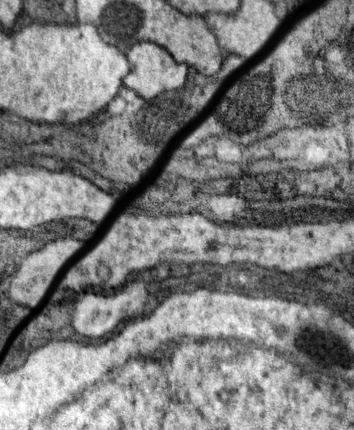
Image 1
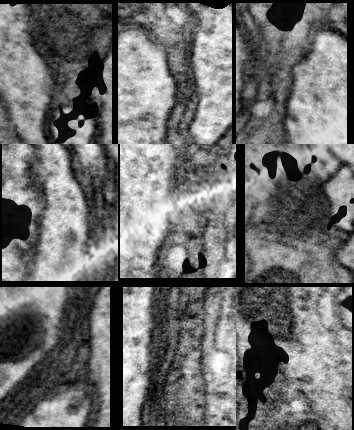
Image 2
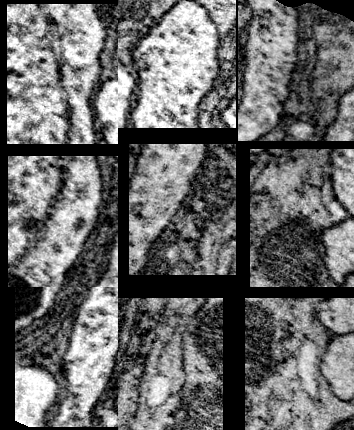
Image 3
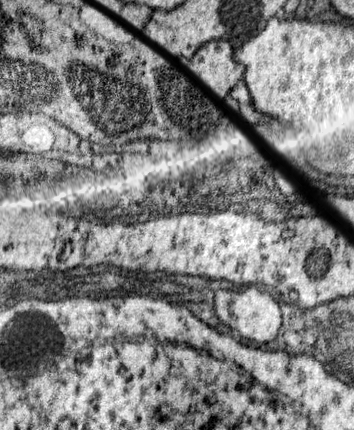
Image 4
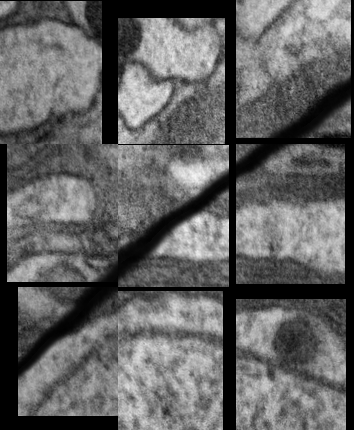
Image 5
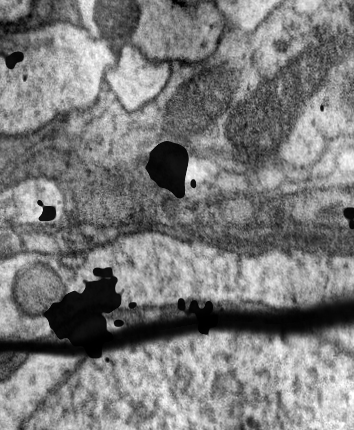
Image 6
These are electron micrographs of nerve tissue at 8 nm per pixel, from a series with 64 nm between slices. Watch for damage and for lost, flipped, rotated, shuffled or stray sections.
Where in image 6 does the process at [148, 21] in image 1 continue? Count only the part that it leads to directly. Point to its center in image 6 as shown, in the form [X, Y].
[118, 10]

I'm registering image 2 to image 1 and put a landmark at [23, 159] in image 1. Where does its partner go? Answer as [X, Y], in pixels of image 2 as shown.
[257, 68]

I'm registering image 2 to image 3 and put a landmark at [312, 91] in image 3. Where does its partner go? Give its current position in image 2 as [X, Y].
[263, 69]

